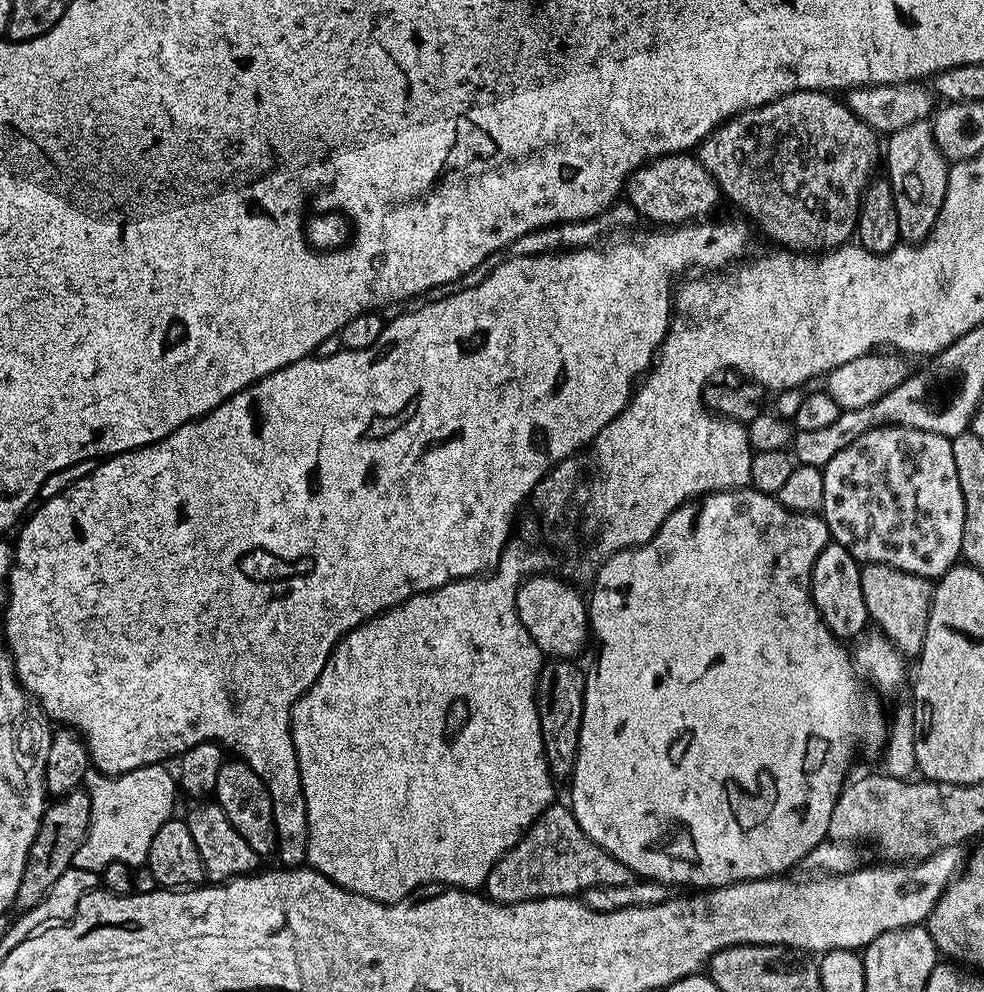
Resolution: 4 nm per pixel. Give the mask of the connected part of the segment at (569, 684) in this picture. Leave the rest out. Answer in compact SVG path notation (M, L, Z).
M549 659L541 663L536 679L536 709L542 730L544 757L553 781L567 781L572 775L578 758L578 742L582 730L584 709L585 669L580 669L571 659Z

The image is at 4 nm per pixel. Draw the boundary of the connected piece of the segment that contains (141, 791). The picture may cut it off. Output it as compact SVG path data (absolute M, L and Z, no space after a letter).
M172 756L164 764L142 766L138 770L130 770L121 776L106 776L95 770L89 771L83 787L90 798L90 826L82 846L78 846L78 854L74 854L72 867L103 872L110 863L124 863L129 866L147 865L150 854L150 842L154 842L154 834L170 819L173 819L172 807L178 797L178 780L181 768L181 756Z

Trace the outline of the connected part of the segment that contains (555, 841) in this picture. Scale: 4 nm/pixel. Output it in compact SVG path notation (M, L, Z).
M554 802L524 831L524 837L492 867L482 885L489 900L495 904L517 904L527 900L541 900L551 896L582 894L587 888L602 886L626 886L633 883L634 873L622 862L615 860L605 848L600 848L578 826L571 807Z

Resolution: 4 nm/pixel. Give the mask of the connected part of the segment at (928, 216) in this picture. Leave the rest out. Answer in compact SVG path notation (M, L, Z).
M929 121L916 122L903 130L891 133L884 144L884 164L888 166L887 179L894 190L898 206L898 230L906 244L918 244L934 230L948 189L949 163L934 142Z

